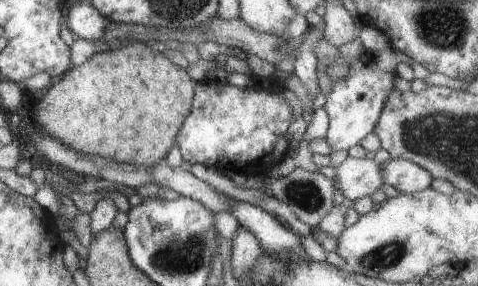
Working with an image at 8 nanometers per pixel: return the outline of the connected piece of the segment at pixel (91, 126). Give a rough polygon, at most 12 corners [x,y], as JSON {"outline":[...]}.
{"outline":[[143,42],[53,77],[31,121],[151,168],[190,115],[186,69]]}

